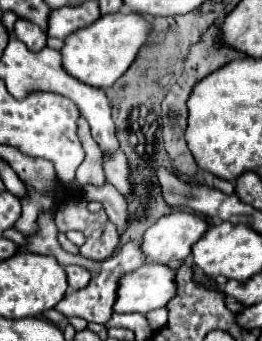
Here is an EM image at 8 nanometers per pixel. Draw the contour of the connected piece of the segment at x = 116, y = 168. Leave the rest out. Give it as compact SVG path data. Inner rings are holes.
M115 153L113 157L105 157L105 177L125 197L133 195L131 169L129 169L129 161L127 161L125 153Z

